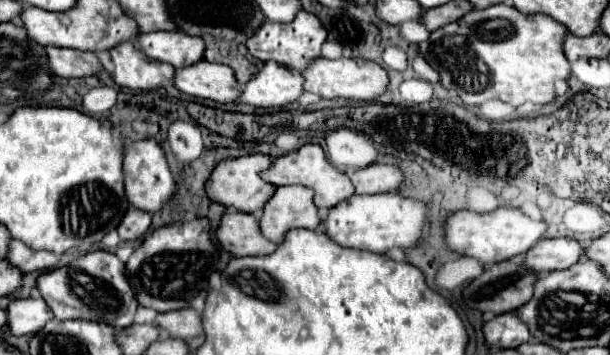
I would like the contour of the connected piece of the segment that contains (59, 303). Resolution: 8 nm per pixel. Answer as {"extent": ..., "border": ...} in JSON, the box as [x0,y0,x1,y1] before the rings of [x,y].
{"extent":[37,251,139,329],"border":[[[107,251],[87,253],[65,267],[43,273],[37,279],[37,289],[45,299],[45,303],[49,305],[49,309],[55,313],[55,319],[61,321],[87,317],[87,319],[103,321],[115,329],[117,327],[125,329],[133,323],[135,311],[139,307],[125,275],[125,263],[121,263],[117,255]]]}

